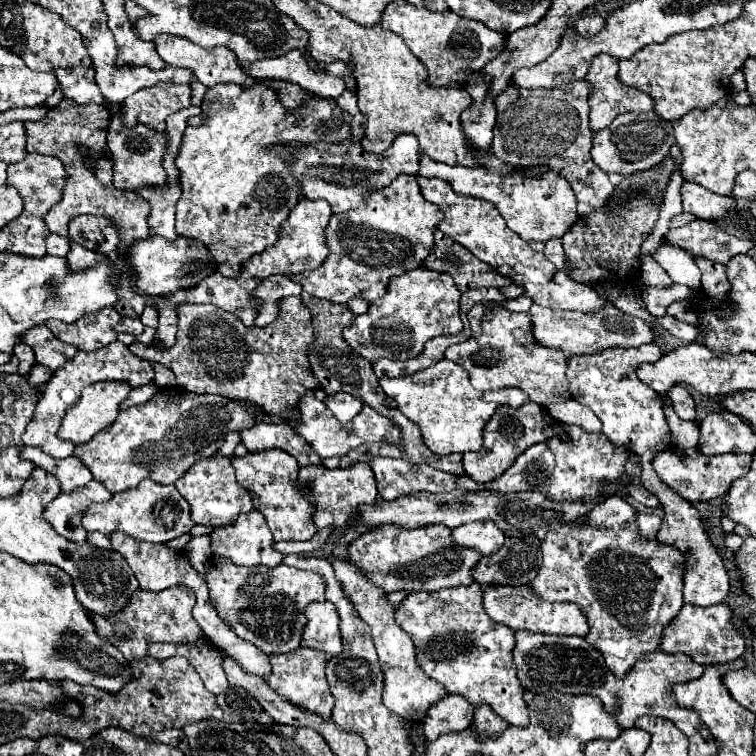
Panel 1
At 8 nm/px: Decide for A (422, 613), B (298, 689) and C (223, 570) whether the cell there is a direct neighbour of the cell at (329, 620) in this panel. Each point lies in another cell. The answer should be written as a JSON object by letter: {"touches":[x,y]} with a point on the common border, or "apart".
{"A":"apart","B":{"touches":[316,649]},"C":{"touches":[305,618]}}

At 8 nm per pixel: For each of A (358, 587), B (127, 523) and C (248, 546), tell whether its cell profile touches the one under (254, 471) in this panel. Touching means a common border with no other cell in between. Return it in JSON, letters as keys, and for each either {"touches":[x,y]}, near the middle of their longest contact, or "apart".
{"A":"apart","B":"apart","C":{"touches":[266,522]}}

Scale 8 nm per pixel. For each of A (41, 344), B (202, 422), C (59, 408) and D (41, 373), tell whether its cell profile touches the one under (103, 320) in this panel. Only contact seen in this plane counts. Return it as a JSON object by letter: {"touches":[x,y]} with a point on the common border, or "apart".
{"A":{"touches":[60,340]},"B":"apart","C":{"touches":[98,349]},"D":"apart"}

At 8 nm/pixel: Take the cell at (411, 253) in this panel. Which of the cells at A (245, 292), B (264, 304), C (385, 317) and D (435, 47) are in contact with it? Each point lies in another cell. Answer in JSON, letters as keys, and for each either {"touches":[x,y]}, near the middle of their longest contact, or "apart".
{"A":{"touches":[325,247]},"B":{"touches":[297,283]},"C":{"touches":[390,279]},"D":"apart"}

